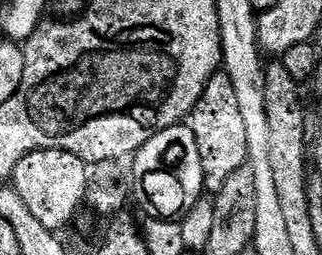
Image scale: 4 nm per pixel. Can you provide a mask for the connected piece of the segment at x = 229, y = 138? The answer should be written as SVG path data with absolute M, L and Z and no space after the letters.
M226 72L217 73L204 88L198 101L190 108L192 108L190 137L201 152L203 177L208 187L219 188L248 160L244 117L241 116L230 76Z

